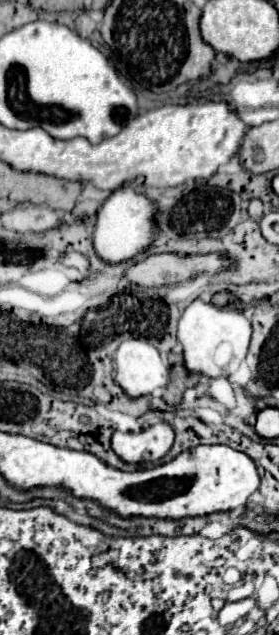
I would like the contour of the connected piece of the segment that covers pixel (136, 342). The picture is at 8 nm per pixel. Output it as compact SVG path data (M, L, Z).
M131 337L113 355L115 383L129 397L143 397L169 383L169 365L147 339Z

